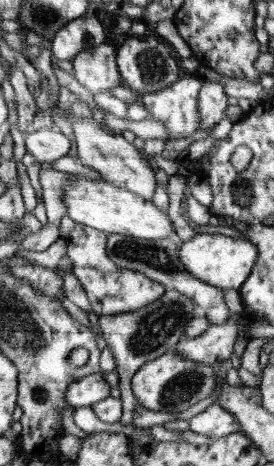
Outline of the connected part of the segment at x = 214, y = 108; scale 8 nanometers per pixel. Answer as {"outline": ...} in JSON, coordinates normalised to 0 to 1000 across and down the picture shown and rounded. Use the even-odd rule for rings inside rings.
{"outline":[[[748,176],[719,210],[719,242],[726,242],[726,277],[777,277],[821,245],[828,204],[803,180]]]}

